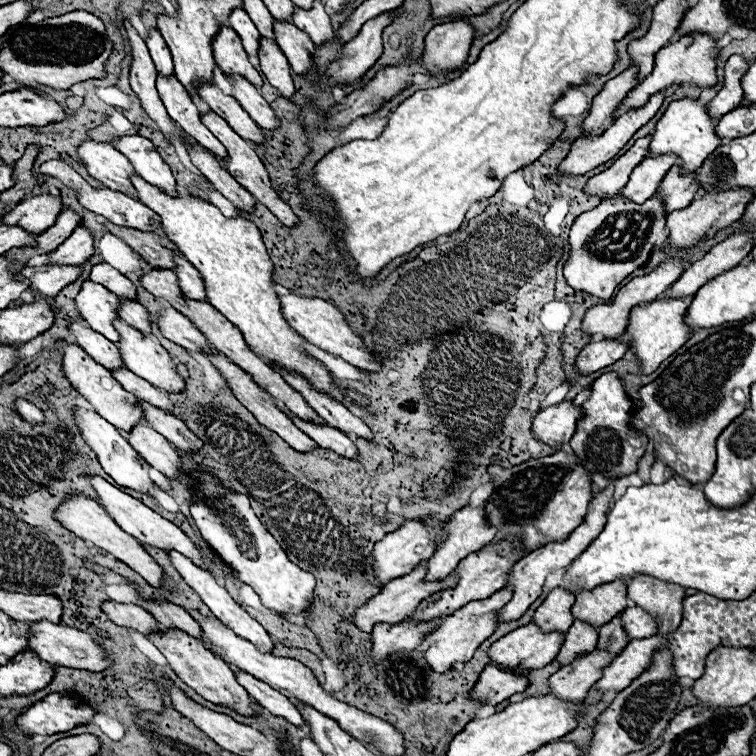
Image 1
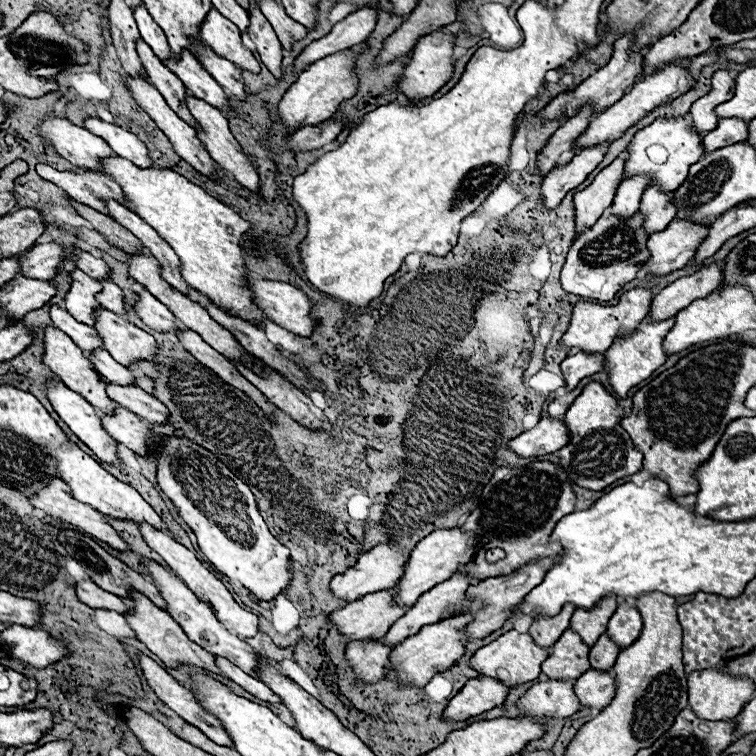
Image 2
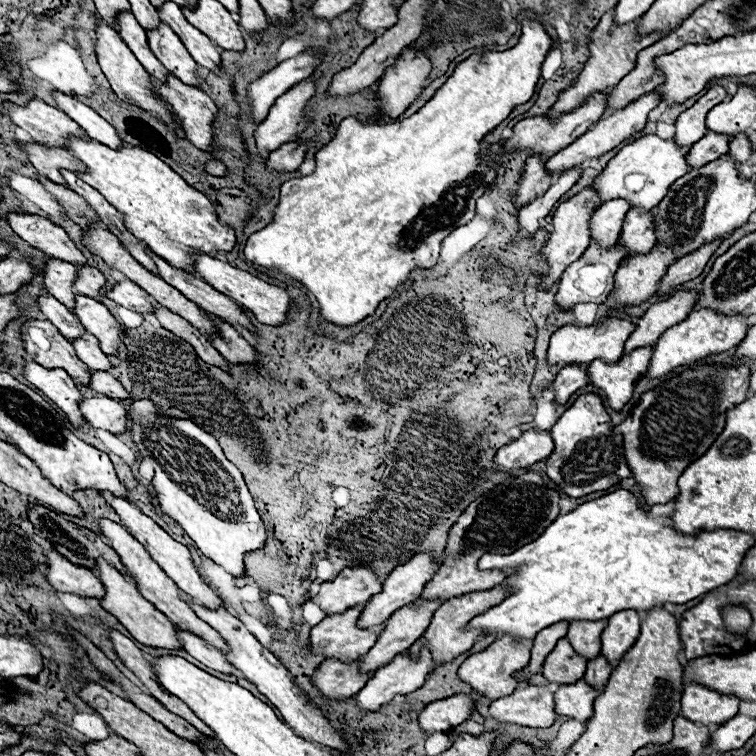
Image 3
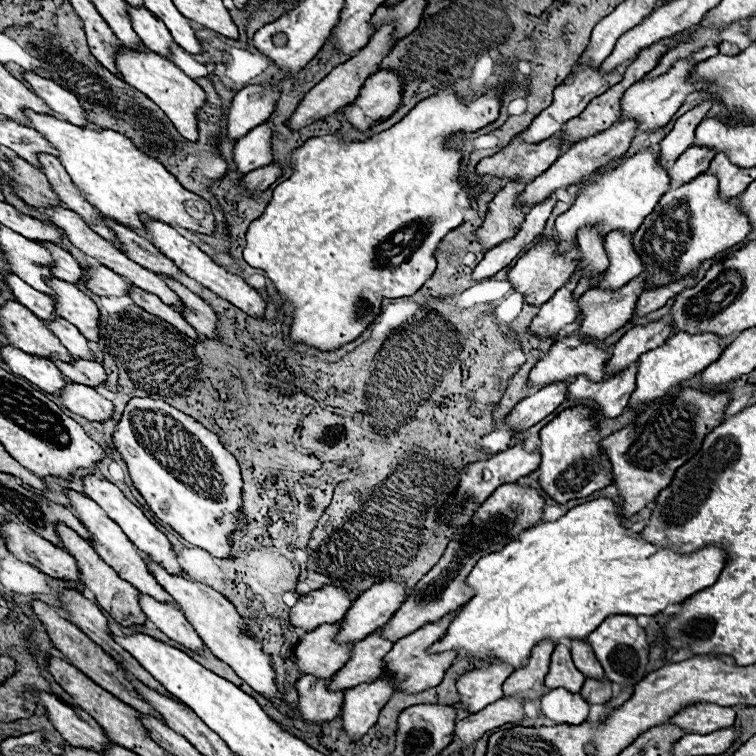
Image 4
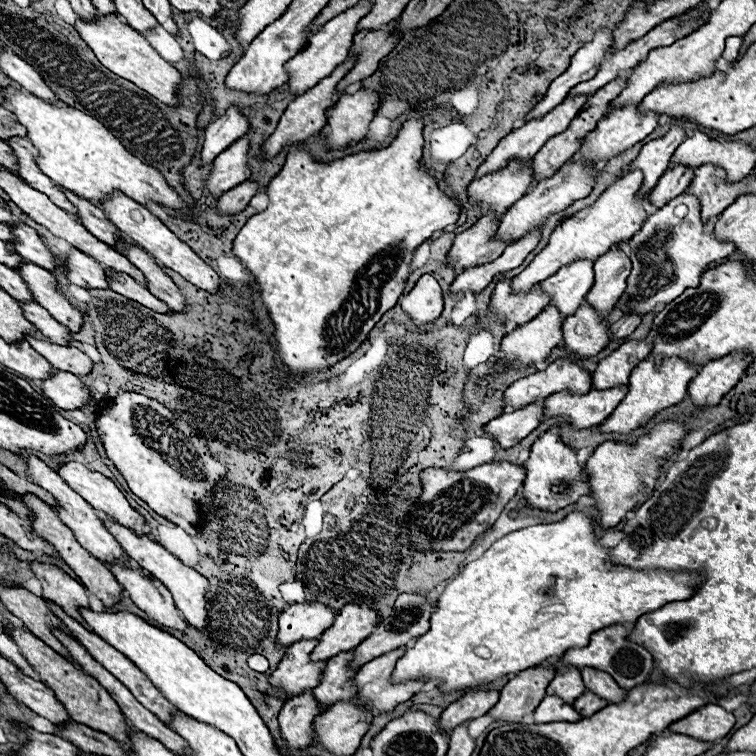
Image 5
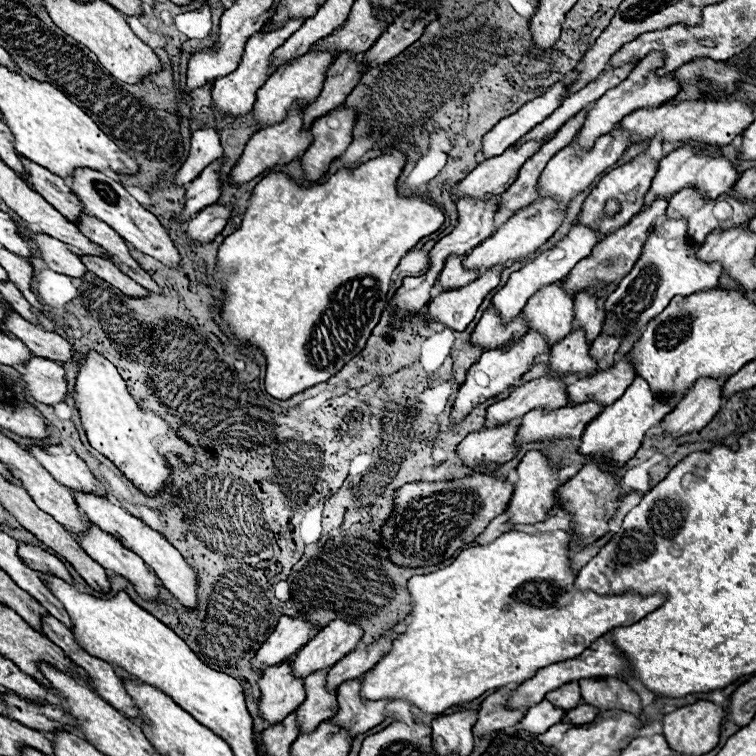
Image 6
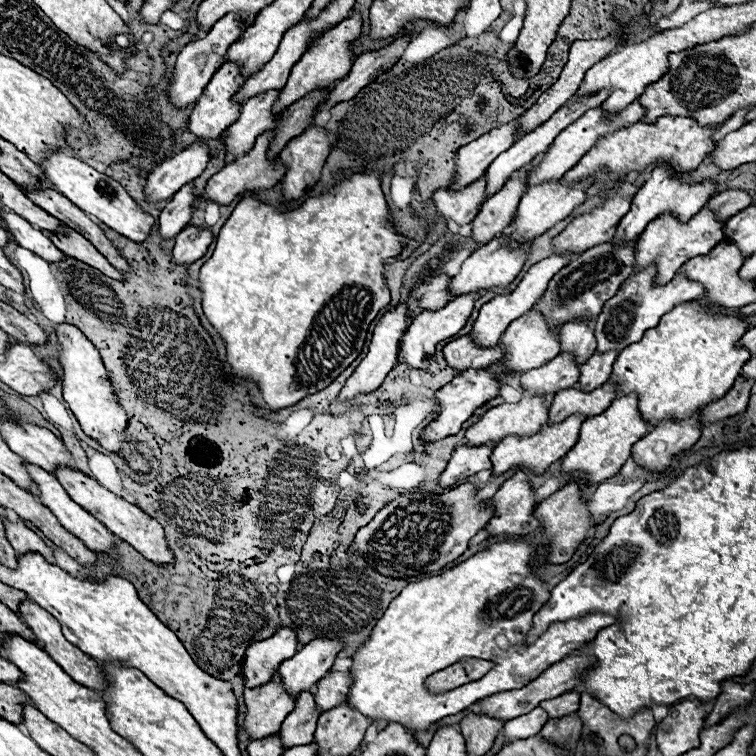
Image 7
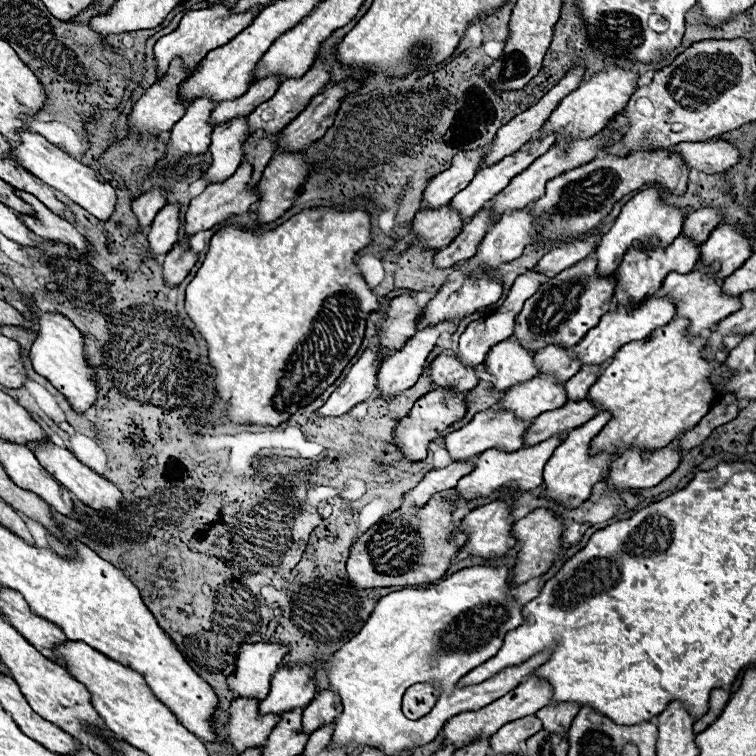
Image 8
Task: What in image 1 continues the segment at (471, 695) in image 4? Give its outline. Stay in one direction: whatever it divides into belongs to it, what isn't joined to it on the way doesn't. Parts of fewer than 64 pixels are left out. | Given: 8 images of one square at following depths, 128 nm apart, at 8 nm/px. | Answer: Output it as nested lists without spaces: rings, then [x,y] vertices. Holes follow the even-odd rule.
[[[530,622],[496,640],[488,650],[488,658],[508,670],[540,670],[556,658],[562,638],[564,634],[544,634]]]

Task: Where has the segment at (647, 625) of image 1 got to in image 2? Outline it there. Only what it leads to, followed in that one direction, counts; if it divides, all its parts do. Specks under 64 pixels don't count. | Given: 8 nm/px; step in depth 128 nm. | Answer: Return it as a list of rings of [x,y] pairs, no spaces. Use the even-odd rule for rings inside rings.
[[[618,606],[608,622],[606,634],[620,648],[628,648],[642,632],[642,618],[636,606]]]

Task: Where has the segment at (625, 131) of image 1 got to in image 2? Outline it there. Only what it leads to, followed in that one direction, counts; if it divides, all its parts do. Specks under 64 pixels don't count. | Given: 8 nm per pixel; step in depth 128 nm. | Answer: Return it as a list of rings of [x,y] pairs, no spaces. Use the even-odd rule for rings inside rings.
[[[608,144],[606,146],[596,146],[594,150],[586,150],[586,152],[582,150],[566,166],[554,170],[554,174],[548,174],[542,180],[542,188],[540,188],[542,206],[546,210],[560,206],[566,192],[570,192],[572,188],[576,188],[578,184],[582,184],[586,180],[586,176],[604,158],[606,150],[608,150]]]

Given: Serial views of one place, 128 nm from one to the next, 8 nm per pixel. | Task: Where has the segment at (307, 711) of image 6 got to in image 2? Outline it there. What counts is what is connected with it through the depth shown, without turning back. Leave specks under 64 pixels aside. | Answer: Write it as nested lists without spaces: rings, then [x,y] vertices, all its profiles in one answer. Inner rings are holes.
[[[458,572],[452,574],[452,578],[436,584],[426,594],[422,594],[422,598],[418,598],[418,602],[398,622],[394,622],[382,642],[388,646],[396,646],[408,636],[418,634],[424,626],[436,624],[442,618],[450,616],[454,610],[466,604],[466,590],[472,584],[478,582]]]

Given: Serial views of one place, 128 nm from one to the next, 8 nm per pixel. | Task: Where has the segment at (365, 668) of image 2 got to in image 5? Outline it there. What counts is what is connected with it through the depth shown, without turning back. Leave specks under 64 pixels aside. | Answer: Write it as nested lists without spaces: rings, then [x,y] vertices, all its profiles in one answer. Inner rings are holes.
[[[310,690],[290,698],[278,714],[278,728],[284,746],[290,750],[306,748],[312,740],[312,724],[318,714],[322,714],[322,708],[318,706],[318,702],[314,702]]]

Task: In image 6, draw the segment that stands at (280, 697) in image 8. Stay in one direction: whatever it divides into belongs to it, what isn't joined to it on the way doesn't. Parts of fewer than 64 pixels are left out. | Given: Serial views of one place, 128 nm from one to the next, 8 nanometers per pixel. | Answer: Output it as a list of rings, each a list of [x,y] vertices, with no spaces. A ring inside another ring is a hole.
[[[342,620],[330,622],[298,650],[296,658],[290,662],[292,674],[296,678],[306,678],[318,670],[330,670],[334,662],[354,650],[358,638],[362,638],[362,630],[358,630],[358,626]]]

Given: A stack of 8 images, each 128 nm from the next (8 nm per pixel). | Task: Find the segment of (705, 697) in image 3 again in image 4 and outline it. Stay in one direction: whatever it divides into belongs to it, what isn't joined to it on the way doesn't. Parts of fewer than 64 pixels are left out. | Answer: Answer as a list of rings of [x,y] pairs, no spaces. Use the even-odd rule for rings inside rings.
[[[698,702],[672,718],[672,724],[694,734],[710,734],[734,726],[734,708],[724,708],[710,702]]]

